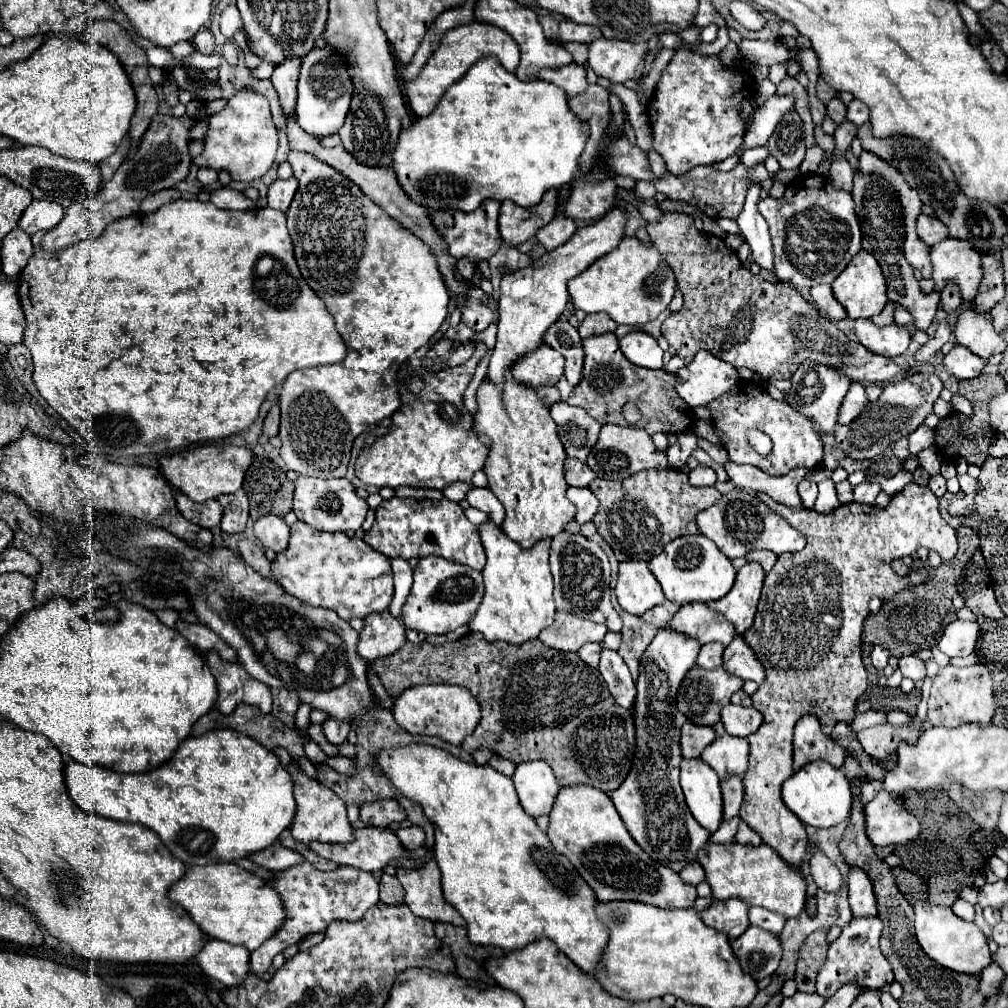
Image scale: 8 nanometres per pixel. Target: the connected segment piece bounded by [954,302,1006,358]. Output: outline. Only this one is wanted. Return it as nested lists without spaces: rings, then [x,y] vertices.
[[[970,302],[960,314],[954,328],[956,342],[972,350],[982,358],[990,358],[996,352],[1004,352],[1006,342],[990,324],[988,312],[976,312],[974,302]]]

